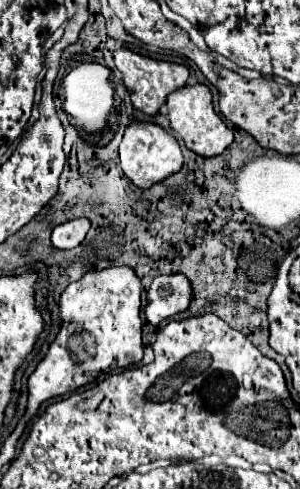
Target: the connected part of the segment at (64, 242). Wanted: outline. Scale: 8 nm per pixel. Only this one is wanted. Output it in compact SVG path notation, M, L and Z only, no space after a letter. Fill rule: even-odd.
M75 219L67 221L63 225L57 225L51 235L51 243L55 249L75 249L87 235L91 223L87 219Z

